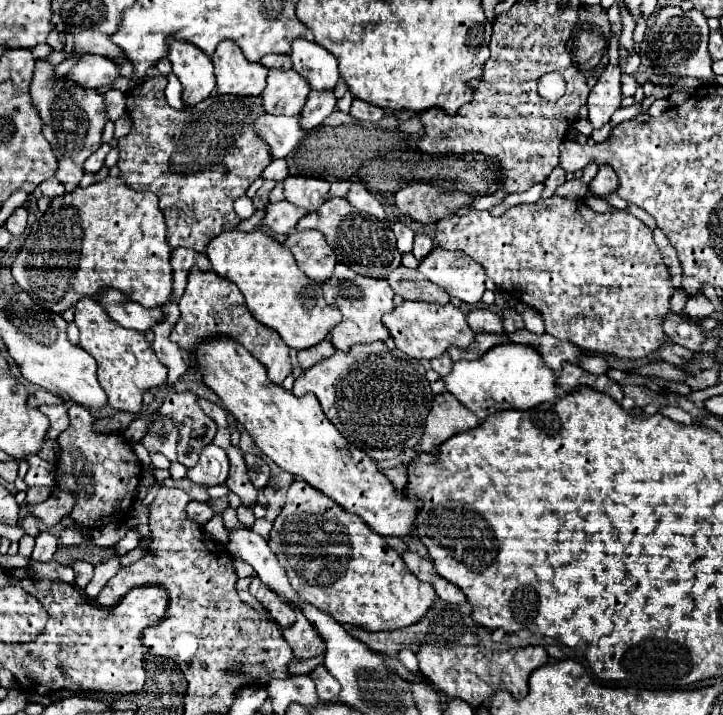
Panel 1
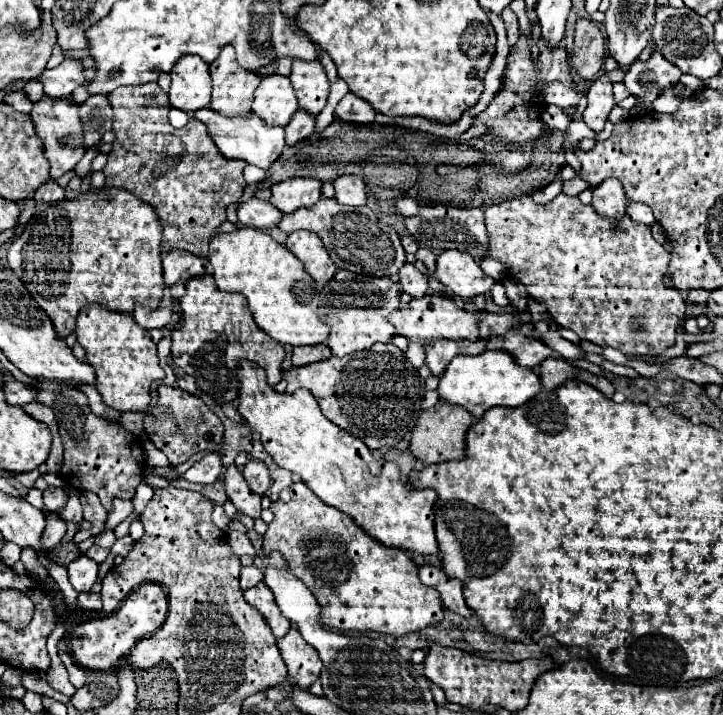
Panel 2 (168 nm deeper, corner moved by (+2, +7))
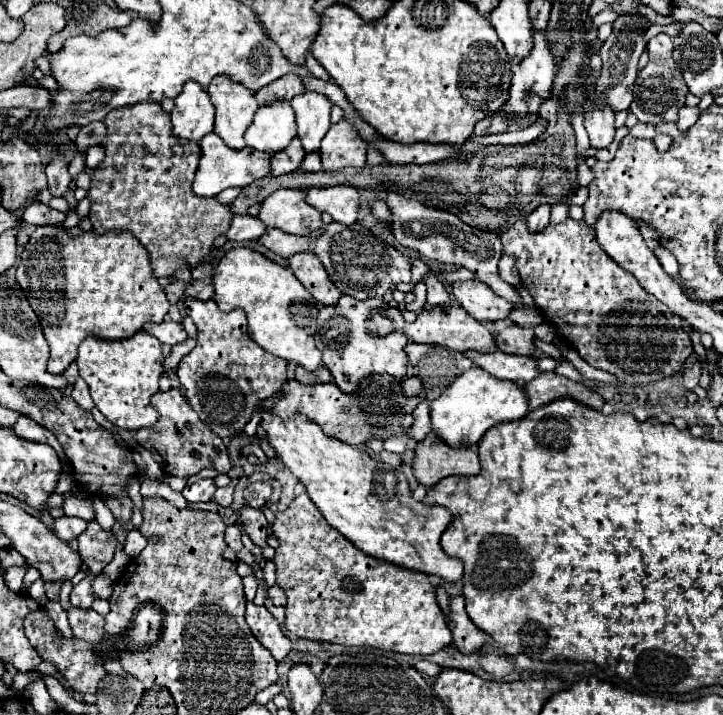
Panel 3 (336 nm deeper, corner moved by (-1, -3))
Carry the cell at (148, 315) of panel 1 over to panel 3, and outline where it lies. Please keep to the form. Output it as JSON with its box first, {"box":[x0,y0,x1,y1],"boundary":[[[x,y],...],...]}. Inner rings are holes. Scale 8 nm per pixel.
{"box":[144,321,188,345],"boundary":[[[162,321],[162,323],[146,323],[144,327],[146,333],[154,335],[156,339],[160,339],[162,343],[168,343],[168,345],[174,345],[174,343],[182,343],[188,339],[184,327],[176,321]]]}

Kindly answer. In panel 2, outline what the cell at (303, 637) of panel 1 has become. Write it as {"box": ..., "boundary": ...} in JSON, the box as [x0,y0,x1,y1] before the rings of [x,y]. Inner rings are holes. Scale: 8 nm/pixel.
{"box":[277,629,323,691],"boundary":[[[289,629],[285,637],[277,639],[277,647],[287,665],[287,673],[293,679],[293,685],[303,691],[309,691],[309,687],[319,679],[323,667],[315,649],[311,649],[311,645],[303,641],[297,629]]]}

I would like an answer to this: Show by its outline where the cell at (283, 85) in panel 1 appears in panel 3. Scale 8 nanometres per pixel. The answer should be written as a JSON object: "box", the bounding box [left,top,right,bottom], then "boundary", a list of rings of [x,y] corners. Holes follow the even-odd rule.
{"box":[244,101,296,155],"boundary":[[[278,101],[280,103],[268,103],[256,111],[254,121],[244,135],[248,147],[272,155],[288,147],[288,143],[296,137],[294,109],[288,101]]]}

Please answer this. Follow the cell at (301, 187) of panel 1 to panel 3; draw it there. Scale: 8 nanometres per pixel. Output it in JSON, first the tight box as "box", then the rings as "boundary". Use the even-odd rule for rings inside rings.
{"box":[258,189,322,235],"boundary":[[[278,189],[264,203],[258,217],[268,225],[286,233],[306,235],[322,225],[320,211],[306,203],[302,189]]]}

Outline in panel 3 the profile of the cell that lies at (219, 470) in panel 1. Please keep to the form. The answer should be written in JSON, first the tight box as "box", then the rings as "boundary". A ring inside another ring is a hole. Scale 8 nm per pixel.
{"box":[182,479,216,501],"boundary":[[[200,479],[196,483],[190,483],[184,487],[182,495],[186,497],[186,501],[210,501],[212,495],[216,491],[216,483],[214,479]]]}

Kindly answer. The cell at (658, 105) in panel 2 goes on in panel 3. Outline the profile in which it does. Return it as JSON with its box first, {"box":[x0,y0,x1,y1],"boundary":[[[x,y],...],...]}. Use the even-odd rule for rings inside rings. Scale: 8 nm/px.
{"box":[676,106,700,133],"boundary":[[[682,106],[682,109],[678,111],[678,121],[676,121],[678,131],[680,133],[686,133],[688,127],[692,127],[698,121],[698,115],[700,115],[700,109],[698,107]]]}

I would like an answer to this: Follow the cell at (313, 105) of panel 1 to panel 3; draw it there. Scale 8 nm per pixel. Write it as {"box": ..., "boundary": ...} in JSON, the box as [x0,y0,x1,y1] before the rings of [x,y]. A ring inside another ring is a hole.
{"box":[272,137,306,175],"boundary":[[[294,137],[290,141],[290,147],[272,155],[272,175],[286,175],[286,173],[300,169],[302,159],[306,155],[300,145],[302,143],[298,143],[298,137]]]}

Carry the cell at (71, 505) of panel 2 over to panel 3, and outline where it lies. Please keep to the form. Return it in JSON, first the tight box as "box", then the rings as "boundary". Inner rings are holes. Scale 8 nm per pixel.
{"box":[78,520,118,575],"boundary":[[[96,520],[87,523],[86,531],[78,535],[78,553],[86,567],[94,575],[100,575],[102,569],[112,561],[118,541],[111,530],[101,528]]]}

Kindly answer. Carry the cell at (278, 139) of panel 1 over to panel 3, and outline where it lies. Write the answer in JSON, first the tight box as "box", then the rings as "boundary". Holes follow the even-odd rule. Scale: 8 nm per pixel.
{"box":[192,133,270,197],"boundary":[[[216,133],[206,135],[200,141],[200,149],[202,149],[202,159],[200,159],[196,179],[192,185],[192,191],[196,195],[212,197],[212,195],[218,195],[220,191],[224,191],[226,187],[246,187],[246,185],[270,175],[270,155],[252,151],[248,147],[230,149],[230,147],[226,147],[226,143],[222,143],[222,139]]]}

